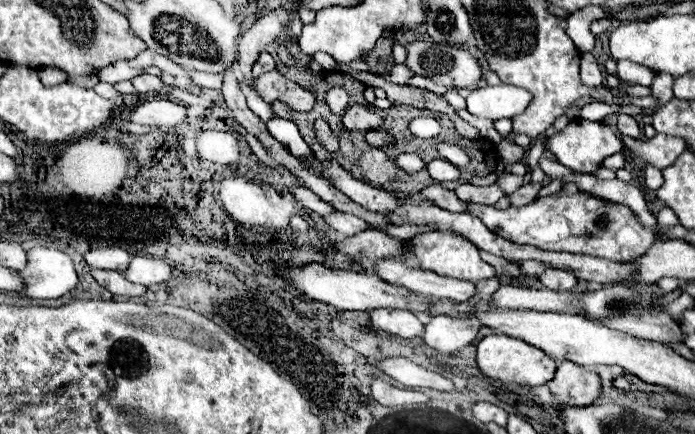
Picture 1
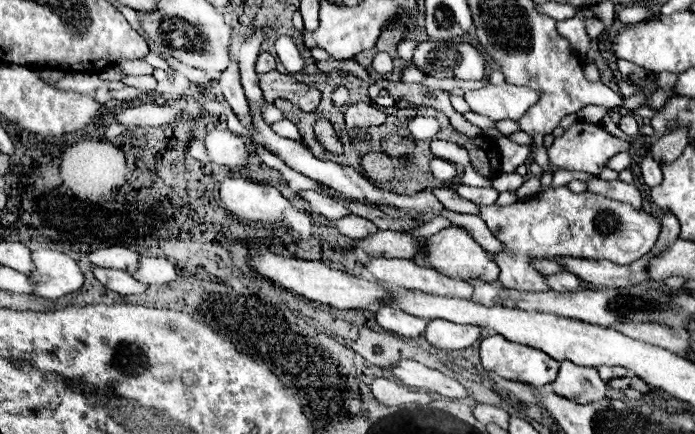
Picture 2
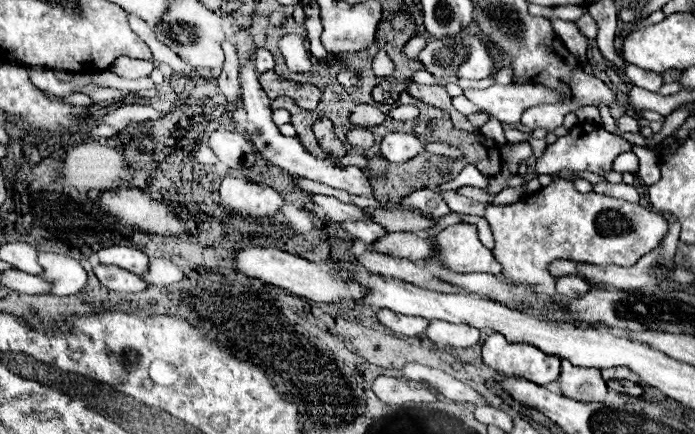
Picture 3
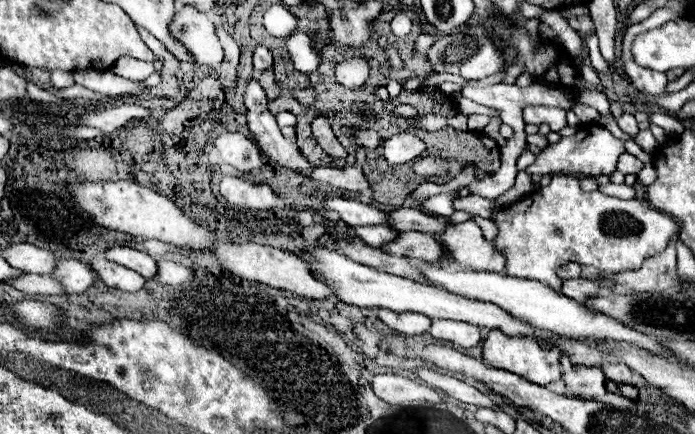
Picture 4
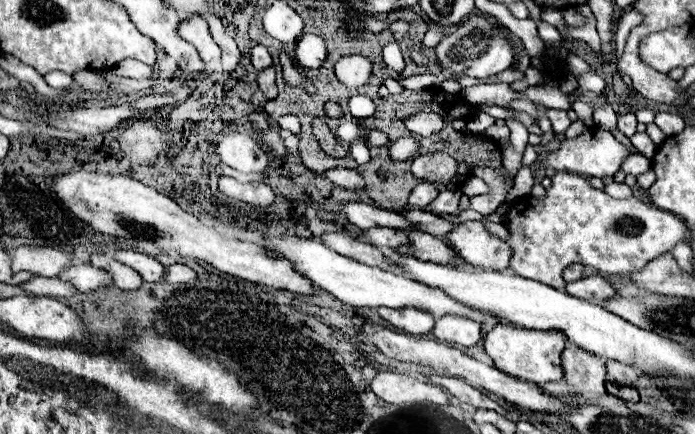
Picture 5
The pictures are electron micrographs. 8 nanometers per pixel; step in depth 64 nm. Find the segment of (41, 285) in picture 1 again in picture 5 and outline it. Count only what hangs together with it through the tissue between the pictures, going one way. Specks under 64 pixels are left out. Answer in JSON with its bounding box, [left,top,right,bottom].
[60,264,112,292]

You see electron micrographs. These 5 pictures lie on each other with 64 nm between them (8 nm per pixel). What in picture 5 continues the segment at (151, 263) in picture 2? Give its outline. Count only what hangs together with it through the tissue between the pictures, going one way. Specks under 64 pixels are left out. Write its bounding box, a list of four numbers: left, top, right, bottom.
[166,264,198,284]

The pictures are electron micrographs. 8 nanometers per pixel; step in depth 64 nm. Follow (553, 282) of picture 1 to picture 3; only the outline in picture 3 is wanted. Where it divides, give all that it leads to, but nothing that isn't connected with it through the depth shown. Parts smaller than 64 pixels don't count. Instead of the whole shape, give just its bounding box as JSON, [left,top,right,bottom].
[556,276,592,298]

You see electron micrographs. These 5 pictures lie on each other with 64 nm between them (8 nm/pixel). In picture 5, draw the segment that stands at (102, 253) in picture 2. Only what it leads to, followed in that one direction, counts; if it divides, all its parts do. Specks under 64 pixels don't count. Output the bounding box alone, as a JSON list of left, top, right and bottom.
[116,250,166,282]

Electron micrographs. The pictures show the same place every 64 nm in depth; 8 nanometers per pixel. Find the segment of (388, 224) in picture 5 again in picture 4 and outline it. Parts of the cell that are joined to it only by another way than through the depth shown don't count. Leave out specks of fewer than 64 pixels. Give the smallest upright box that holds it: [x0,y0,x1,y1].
[324,198,388,226]

